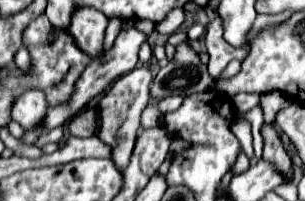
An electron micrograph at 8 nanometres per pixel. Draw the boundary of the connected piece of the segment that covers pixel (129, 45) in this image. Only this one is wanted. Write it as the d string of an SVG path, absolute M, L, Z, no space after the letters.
M123 28L123 30L119 32L119 36L117 36L113 48L107 50L107 52L103 54L103 58L93 60L93 62L85 68L85 72L83 72L81 78L79 78L79 84L77 84L77 88L75 88L75 94L71 96L71 102L69 102L67 106L57 106L57 108L51 108L51 106L49 106L43 128L41 128L41 130L35 130L35 132L25 132L25 136L23 136L21 140L27 142L27 144L33 144L41 132L49 132L51 128L61 126L65 120L69 120L71 116L75 116L83 106L87 106L97 94L101 94L117 76L123 76L123 74L127 74L129 70L133 70L133 68L137 66L137 52L139 52L141 44L147 42L147 38L149 38L149 34L145 34L145 32L137 30L137 28Z

